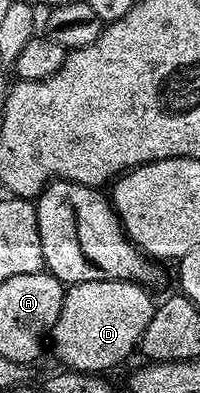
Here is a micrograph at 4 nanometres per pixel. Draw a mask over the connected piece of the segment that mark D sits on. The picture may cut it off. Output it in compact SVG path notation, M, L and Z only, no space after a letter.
M94 280L93 282L81 282L80 284L70 285L63 293L63 305L61 306L61 314L55 323L55 329L49 337L50 347L55 347L55 356L60 360L60 365L63 368L71 368L74 372L97 372L100 374L110 373L110 368L115 368L131 351L136 351L139 348L139 340L145 334L145 326L149 326L149 318L153 318L157 304L146 287L135 283L133 280Z

